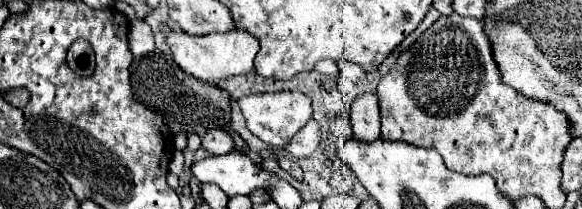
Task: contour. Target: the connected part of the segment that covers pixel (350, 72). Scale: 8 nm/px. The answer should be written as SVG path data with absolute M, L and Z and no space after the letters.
M341 60L339 62L339 68L341 68L341 72L343 72L343 76L347 78L347 80L357 80L357 78L361 78L365 72L361 70L361 66L357 66L357 64L353 64L353 62L345 62L345 60Z

